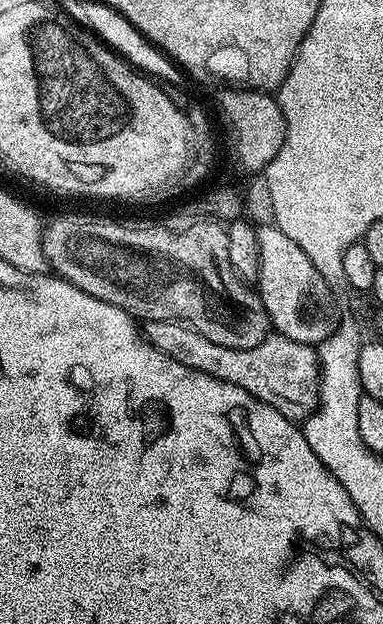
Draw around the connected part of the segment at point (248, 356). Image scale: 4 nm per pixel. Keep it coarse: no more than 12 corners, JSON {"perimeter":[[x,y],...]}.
{"perimeter":[[149,320],[157,352],[245,388],[286,418],[319,405],[319,351],[278,332],[225,348]]}

